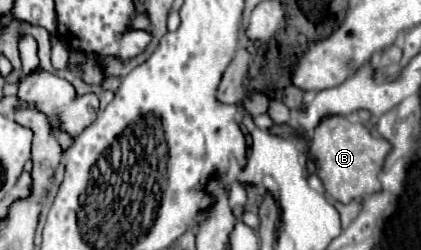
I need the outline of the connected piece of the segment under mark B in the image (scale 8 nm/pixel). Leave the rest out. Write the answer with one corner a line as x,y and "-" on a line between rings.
324,117
310,139
310,157
318,165
318,177
322,179
324,189
340,203
350,203
352,199
362,199
362,195
380,191
378,173
388,151
390,143
386,139
372,137
362,123
352,123
346,117

